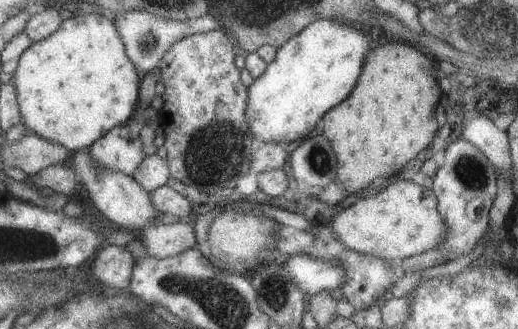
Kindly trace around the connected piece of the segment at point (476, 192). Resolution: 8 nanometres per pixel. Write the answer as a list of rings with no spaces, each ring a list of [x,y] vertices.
[[[458,137],[444,151],[442,167],[432,177],[432,193],[436,198],[436,211],[444,221],[444,239],[434,247],[442,252],[444,261],[465,256],[480,243],[487,229],[489,209],[496,197],[494,169],[482,152],[469,141]]]

